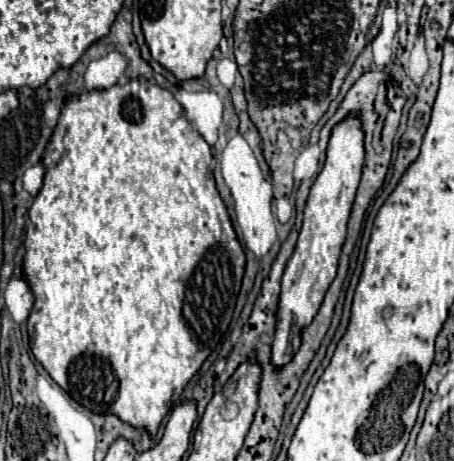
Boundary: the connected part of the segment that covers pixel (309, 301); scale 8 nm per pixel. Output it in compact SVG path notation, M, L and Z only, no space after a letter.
M348 117L334 127L326 151L326 163L318 173L304 209L304 221L298 235L296 249L282 275L280 301L276 311L276 333L272 341L272 365L282 369L292 361L302 345L302 331L316 317L330 283L336 277L340 249L346 239L346 223L350 217L352 201L360 183L364 163L364 133L356 117Z

